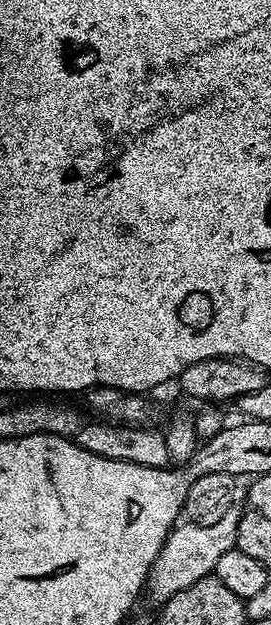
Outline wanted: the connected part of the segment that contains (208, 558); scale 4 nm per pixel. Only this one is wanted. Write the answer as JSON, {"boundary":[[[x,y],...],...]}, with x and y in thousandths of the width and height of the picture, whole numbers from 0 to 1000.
{"boundary":[[[863,813],[838,819],[797,838],[720,838],[694,832],[672,834],[638,843],[624,862],[601,870],[572,902],[550,910],[550,930],[542,933],[542,954],[605,966],[646,947],[675,947],[675,941],[705,941],[720,928],[749,928],[786,918],[793,902],[830,885],[867,878],[875,870],[875,846],[893,818]]]}

